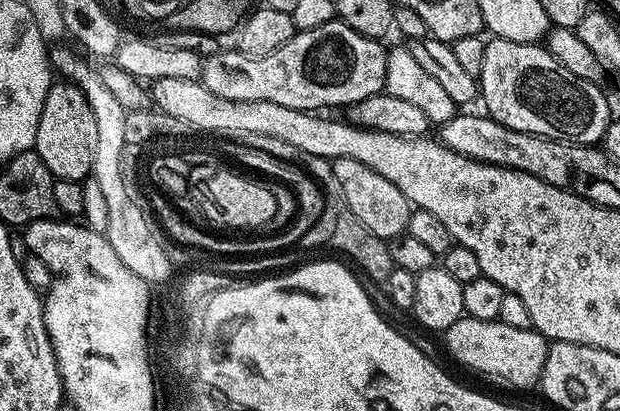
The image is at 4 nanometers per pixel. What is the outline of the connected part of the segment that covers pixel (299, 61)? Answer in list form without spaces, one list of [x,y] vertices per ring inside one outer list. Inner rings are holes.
[[[337,18],[317,28],[297,31],[286,46],[269,56],[246,56],[231,50],[207,57],[200,80],[214,94],[234,101],[279,102],[281,106],[290,106],[290,110],[311,113],[339,104],[356,106],[384,88],[384,46],[379,40],[357,38],[355,30]],[[331,36],[348,41],[328,44]]]

